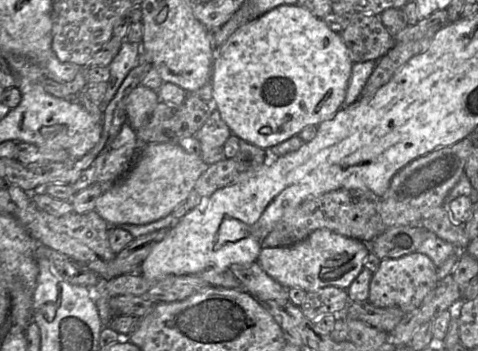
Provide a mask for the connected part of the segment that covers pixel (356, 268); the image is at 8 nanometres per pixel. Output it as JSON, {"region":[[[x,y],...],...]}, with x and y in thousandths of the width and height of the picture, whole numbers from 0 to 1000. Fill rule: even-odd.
{"region":[[[672,650],[655,658],[638,681],[605,701],[550,704],[538,744],[565,789],[600,823],[623,818],[644,835],[678,818],[699,815],[726,826],[762,764],[762,741],[774,715],[772,692],[722,675],[682,650]]]}

